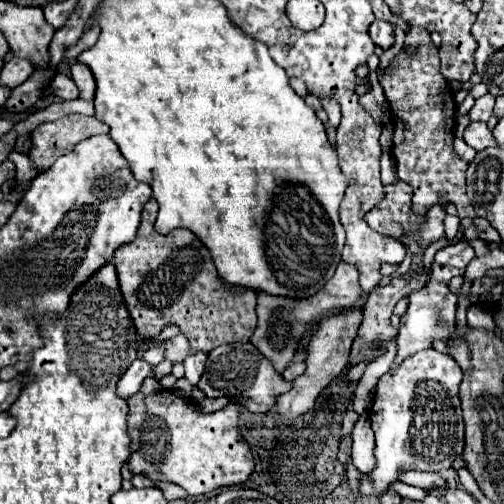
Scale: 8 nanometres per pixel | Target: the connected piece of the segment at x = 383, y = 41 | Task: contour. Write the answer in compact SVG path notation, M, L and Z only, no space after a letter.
M375 20L369 28L369 36L373 38L373 42L379 48L391 48L395 44L395 34L393 34L393 26L391 22L383 22L383 20Z

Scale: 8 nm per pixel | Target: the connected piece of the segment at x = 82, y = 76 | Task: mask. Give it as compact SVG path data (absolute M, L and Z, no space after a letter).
M75 62L71 66L71 78L81 92L81 98L83 100L93 100L93 96L95 96L95 78L93 78L91 70L85 64Z

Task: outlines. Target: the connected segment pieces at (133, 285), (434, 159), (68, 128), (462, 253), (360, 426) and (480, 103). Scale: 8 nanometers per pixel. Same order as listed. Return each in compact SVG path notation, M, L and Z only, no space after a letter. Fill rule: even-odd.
M151 198L143 208L137 238L131 244L121 246L121 250L117 250L113 256L113 266L117 270L119 288L121 288L125 304L127 304L129 316L135 324L137 336L141 340L149 340L149 338L155 338L157 334L161 334L165 324L175 324L175 326L179 326L179 332L185 334L185 338L189 340L191 354L211 352L213 348L217 348L221 344L249 342L251 334L257 328L257 316L255 316L257 294L253 290L243 290L243 288L239 288L239 294L235 294L233 288L227 288L221 282L221 278L217 276L217 270L213 266L209 250L199 242L197 236L193 236L193 232L177 228L177 230L161 236L153 228L155 218L157 218L157 202Z
M410 27L405 34L403 50L383 70L379 84L389 102L393 114L393 158L397 178L413 188L413 212L425 214L435 204L455 204L461 218L471 218L481 240L499 244L497 230L487 222L475 222L477 214L465 194L465 170L467 162L453 150L453 126L455 126L455 100L451 96L449 82L439 72L437 46L431 42L430 33L422 27ZM415 48L415 54L407 54Z
M69 114L55 122L39 124L31 132L33 148L29 152L29 158L41 170L47 170L59 156L71 152L81 140L97 134L109 134L109 126L93 116L83 114Z
M467 242L451 244L435 254L435 260L431 264L429 282L425 284L425 288L409 294L409 308L401 316L399 336L397 336L397 356L395 356L395 362L391 364L391 368L397 368L407 356L411 356L419 350L431 348L433 340L445 340L445 336L449 336L453 332L457 296L449 290L449 280L453 276L461 276L473 258L475 258L475 252Z
M359 416L359 420L355 422L353 428L353 464L357 466L357 470L364 474L369 474L375 468L375 438L373 438L373 430L371 430L371 420L369 416Z
M485 94L485 96L477 98L471 112L469 112L469 118L487 122L491 118L491 114L493 114L493 102L495 102L495 98L491 94Z

